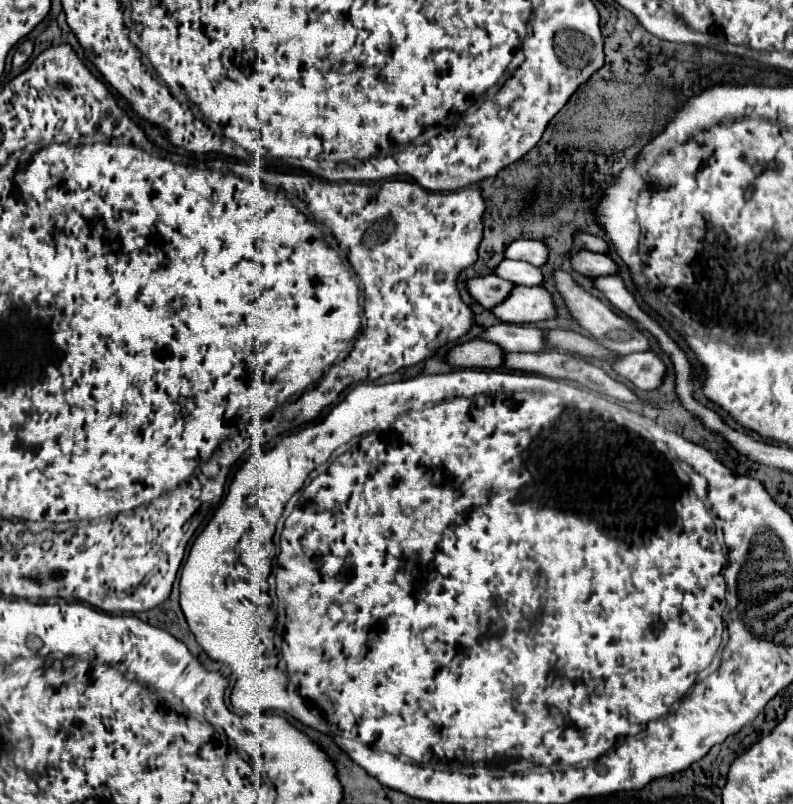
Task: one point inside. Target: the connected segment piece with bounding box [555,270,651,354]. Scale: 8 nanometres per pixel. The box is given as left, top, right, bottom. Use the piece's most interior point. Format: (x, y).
(617, 333)

